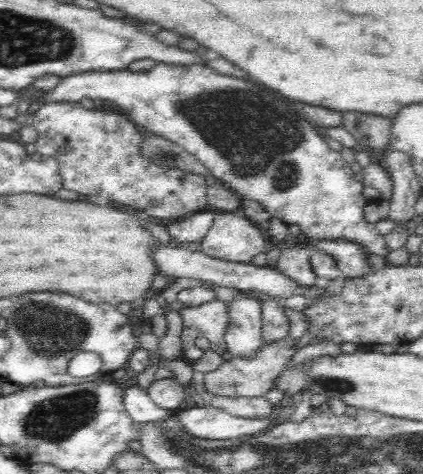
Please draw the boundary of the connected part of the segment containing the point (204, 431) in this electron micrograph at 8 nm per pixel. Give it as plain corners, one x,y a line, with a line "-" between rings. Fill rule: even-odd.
282,400
271,404
270,414
264,418
238,418
202,405
187,409
179,414
181,425
187,432
206,440
236,440
241,436
254,436
263,433
281,421

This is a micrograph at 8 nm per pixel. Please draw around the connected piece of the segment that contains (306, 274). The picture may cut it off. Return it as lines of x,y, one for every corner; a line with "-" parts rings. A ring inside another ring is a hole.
303,241
300,244
282,244
280,255
275,268
282,274
288,275
288,278
294,278
294,282
302,286
312,286
316,284
316,275
312,271
310,264
311,249

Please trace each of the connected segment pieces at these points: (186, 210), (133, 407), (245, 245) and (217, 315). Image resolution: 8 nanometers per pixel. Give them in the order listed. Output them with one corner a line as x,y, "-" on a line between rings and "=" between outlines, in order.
43,104
30,117
37,133
36,153
57,161
63,188
78,194
96,196
101,202
124,209
143,210
153,218
179,220
208,209
206,186
209,179
182,170
161,168
140,155
142,134
134,124
102,108
86,110
80,104
=
138,384
124,390
124,408
133,422
156,422
166,418
170,412
156,406
148,396
147,390
=
216,211
210,232
201,241
202,252
218,260
248,263
268,249
259,229
242,213
=
215,298
206,304
178,311
182,319
181,352
188,363
202,358
206,353
194,342
198,336
210,342
208,351
219,355
226,352
225,332
228,326
226,303

